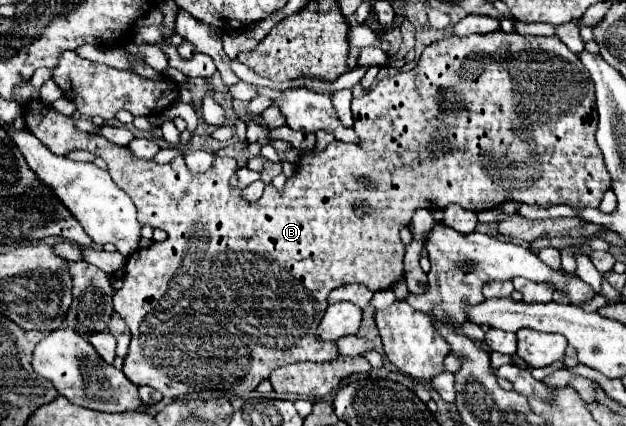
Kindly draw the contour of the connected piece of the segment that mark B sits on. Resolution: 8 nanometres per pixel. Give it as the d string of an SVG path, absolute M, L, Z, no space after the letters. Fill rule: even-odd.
M496 31L490 35L472 35L472 37L446 37L440 41L430 43L416 67L412 71L396 73L390 77L384 77L378 87L368 91L360 99L352 99L352 113L354 113L354 131L360 137L358 145L350 143L340 143L332 141L322 153L310 151L302 155L302 163L296 165L296 175L288 179L284 195L280 195L274 187L266 187L262 197L256 203L242 203L238 199L240 189L230 189L230 177L236 175L236 161L232 157L216 157L214 167L202 175L194 175L186 169L184 157L176 157L166 165L158 165L154 161L144 161L144 159L134 159L134 155L128 151L128 147L120 147L114 143L108 143L108 139L100 135L90 135L84 131L78 131L74 127L74 119L66 117L58 111L54 111L50 105L42 101L28 101L22 107L22 119L26 127L56 155L66 155L68 151L74 149L84 149L94 153L96 157L102 157L108 163L108 173L114 179L114 183L134 201L138 209L138 219L140 225L150 225L164 229L168 233L166 241L154 243L146 249L138 249L132 255L128 255L126 265L124 265L124 285L120 291L114 295L114 309L120 313L120 317L128 323L132 331L132 341L130 349L124 357L124 367L122 373L134 383L134 385L150 385L158 389L164 397L172 399L176 395L184 393L194 393L194 391L214 391L218 389L220 393L230 393L244 397L252 393L260 381L268 379L272 371L278 367L298 363L298 361L332 361L338 357L336 353L336 343L324 343L316 339L316 327L320 319L324 317L324 311L328 307L328 293L340 285L346 283L364 283L370 291L384 291L396 285L404 277L404 243L400 239L400 227L408 225L414 211L420 207L426 209L444 209L452 203L468 209L468 211L486 211L494 209L506 201L518 201L518 203L528 203L528 205L538 205L538 207L552 207L552 205L568 205L574 209L582 207L598 207L604 193L610 189L610 175L604 167L604 159L600 155L598 143L594 139L596 133L596 105L594 105L594 87L592 79L586 71L586 67L580 63L580 59L554 35L548 37L534 37L534 35L520 35L520 33L504 33ZM358 177L368 177L370 187L360 183ZM358 203L370 203L374 209L372 215L358 215L356 205Z

